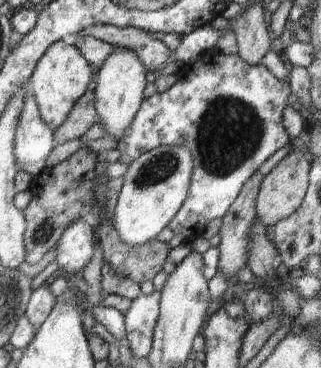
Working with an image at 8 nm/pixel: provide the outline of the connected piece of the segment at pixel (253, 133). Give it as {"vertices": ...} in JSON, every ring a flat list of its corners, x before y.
{"vertices":[[215,49,205,51,196,61,180,68,175,76,176,82,168,90,142,100,131,126,124,131,117,145,121,153,118,161,133,162,141,153,160,146,187,147,193,159,189,192,169,226,175,234,182,235,184,241,192,243,202,235,209,221,223,218,228,213,241,187,258,168,291,142,284,129,283,111,293,98,288,81,278,80,263,64,251,66,237,53,223,54]]}

